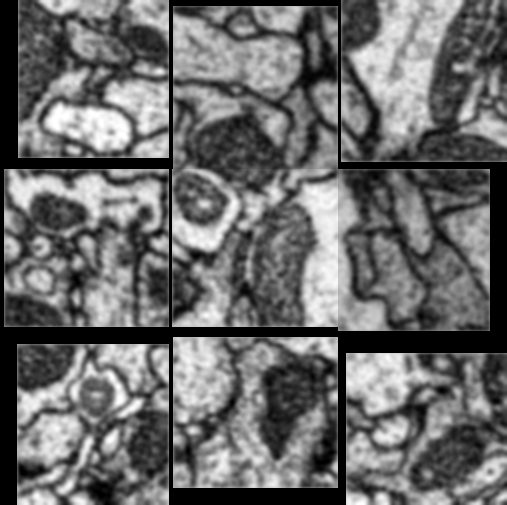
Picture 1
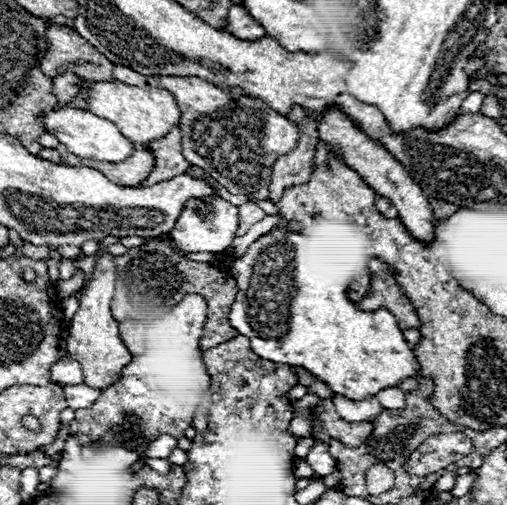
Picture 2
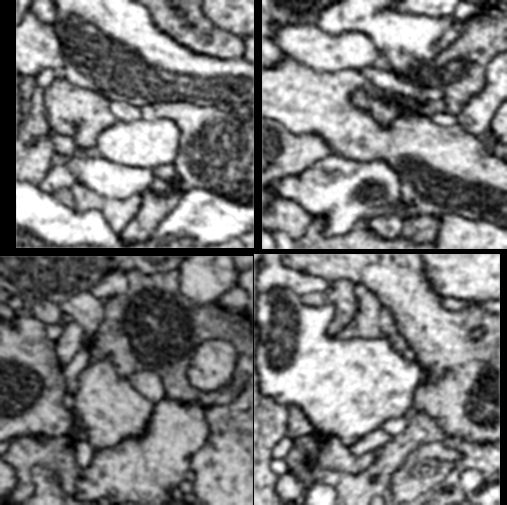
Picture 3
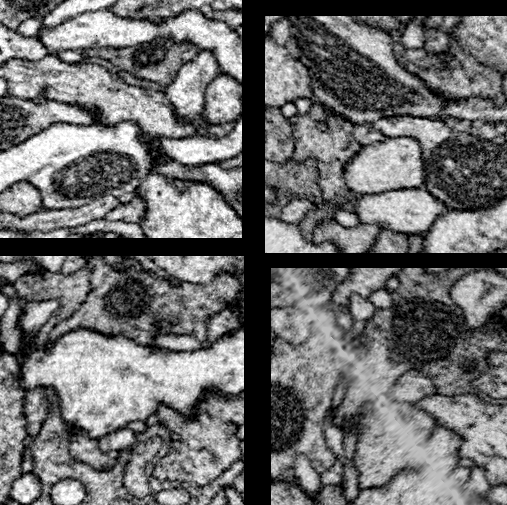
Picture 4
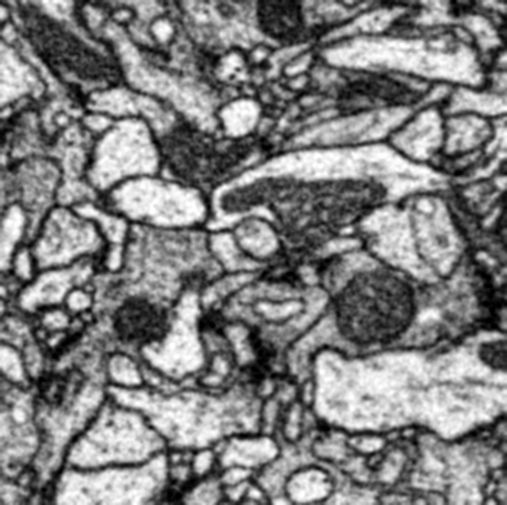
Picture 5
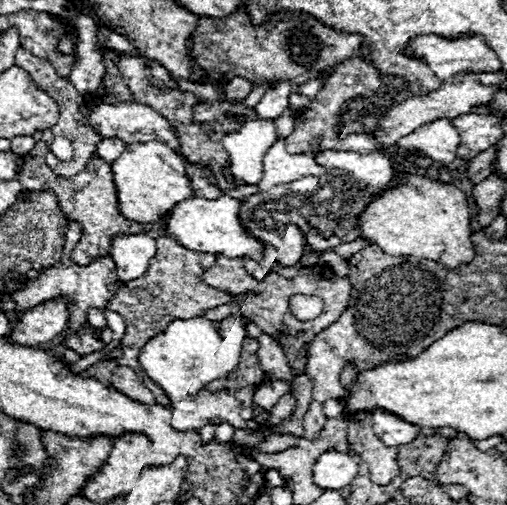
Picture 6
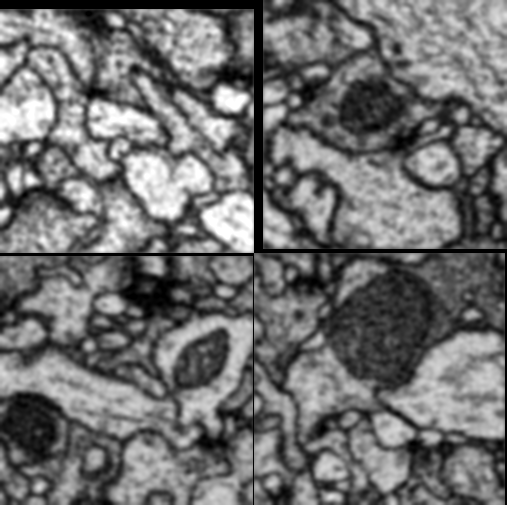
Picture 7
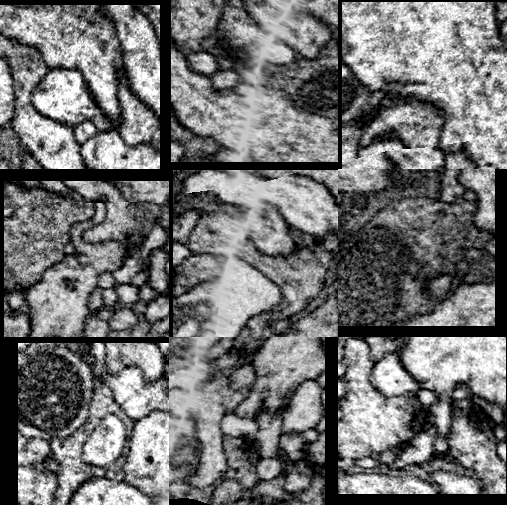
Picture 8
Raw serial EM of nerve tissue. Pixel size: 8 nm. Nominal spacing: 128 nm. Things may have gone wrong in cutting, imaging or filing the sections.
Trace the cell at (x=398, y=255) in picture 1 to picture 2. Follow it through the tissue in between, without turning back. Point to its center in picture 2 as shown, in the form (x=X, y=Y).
(x=384, y=295)

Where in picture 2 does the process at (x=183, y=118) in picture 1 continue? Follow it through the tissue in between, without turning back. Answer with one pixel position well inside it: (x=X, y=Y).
(x=171, y=162)

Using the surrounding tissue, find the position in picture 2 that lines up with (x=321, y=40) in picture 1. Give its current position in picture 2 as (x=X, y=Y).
(x=307, y=48)

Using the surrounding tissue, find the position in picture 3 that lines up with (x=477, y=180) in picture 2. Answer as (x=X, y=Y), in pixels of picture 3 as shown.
(x=479, y=196)

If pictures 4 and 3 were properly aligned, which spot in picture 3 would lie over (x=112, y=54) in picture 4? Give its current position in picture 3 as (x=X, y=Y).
(x=388, y=77)

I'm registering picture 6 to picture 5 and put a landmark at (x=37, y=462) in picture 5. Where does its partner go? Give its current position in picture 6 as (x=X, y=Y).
(x=49, y=480)

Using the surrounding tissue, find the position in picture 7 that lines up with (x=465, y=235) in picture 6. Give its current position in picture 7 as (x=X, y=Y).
(x=469, y=237)

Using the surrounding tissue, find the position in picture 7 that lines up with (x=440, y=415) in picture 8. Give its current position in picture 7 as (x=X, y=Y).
(x=445, y=453)

